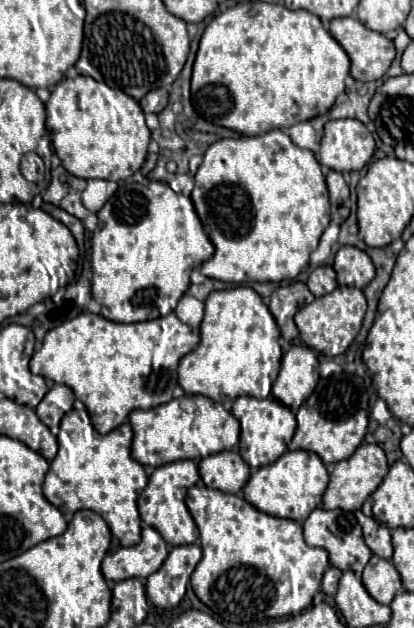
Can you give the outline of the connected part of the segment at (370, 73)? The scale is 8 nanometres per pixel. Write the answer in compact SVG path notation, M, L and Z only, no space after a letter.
M338 17L338 19L334 19L330 23L330 33L344 47L344 51L348 53L350 63L352 63L350 65L350 75L356 81L376 81L376 79L380 79L388 71L390 63L396 57L394 43L386 35L364 27L358 17Z

